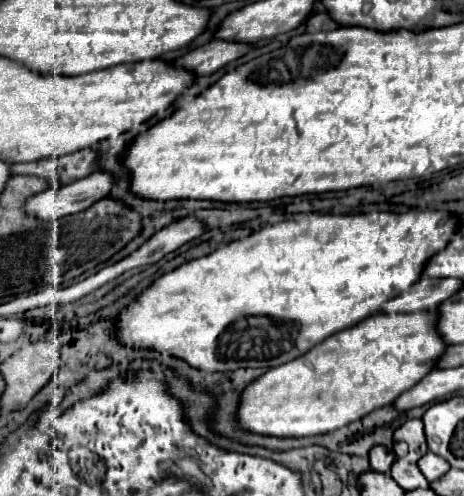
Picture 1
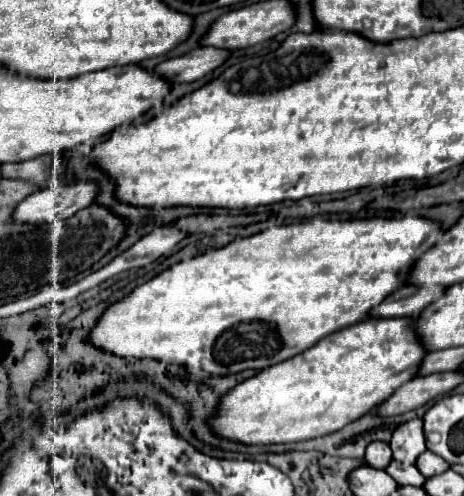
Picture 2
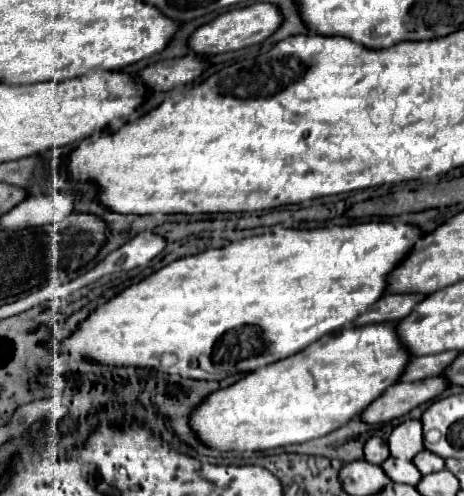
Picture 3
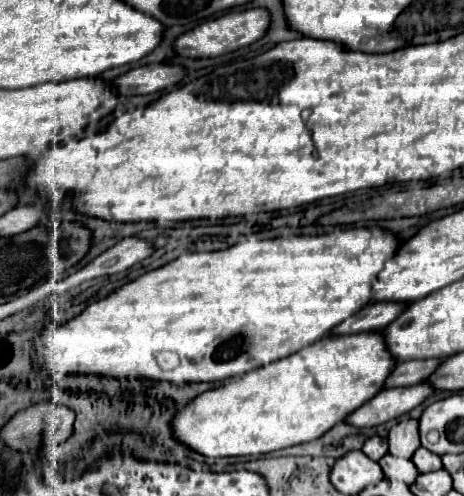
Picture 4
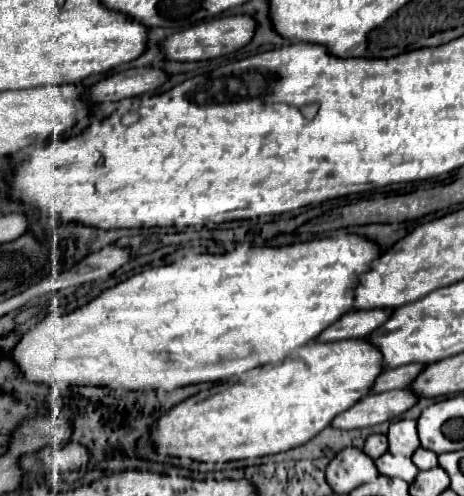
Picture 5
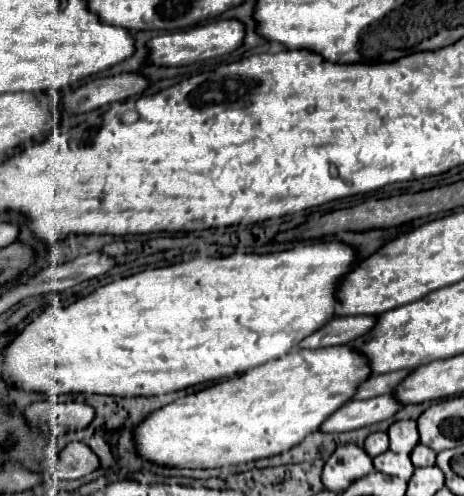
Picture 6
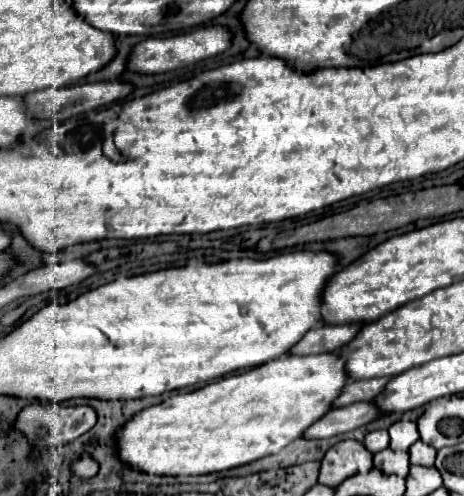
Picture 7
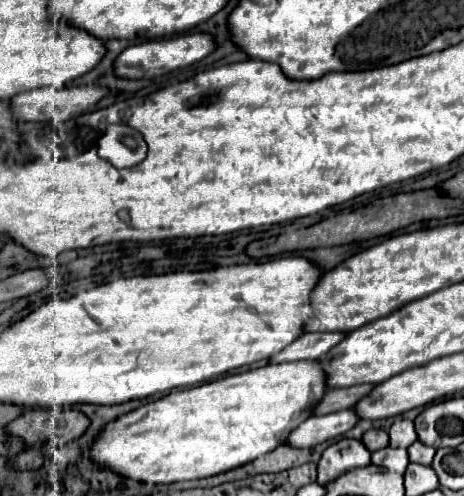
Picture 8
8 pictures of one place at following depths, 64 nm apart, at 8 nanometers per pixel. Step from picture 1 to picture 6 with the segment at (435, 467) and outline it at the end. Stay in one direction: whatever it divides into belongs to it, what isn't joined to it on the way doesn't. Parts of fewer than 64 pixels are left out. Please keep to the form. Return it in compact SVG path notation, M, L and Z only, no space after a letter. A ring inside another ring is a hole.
M418 444L412 454L410 454L410 460L416 468L424 468L424 466L434 466L436 464L436 452L432 452L430 448Z

